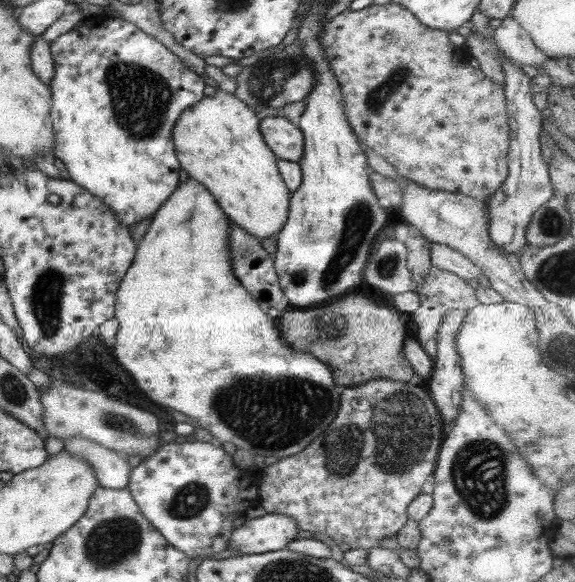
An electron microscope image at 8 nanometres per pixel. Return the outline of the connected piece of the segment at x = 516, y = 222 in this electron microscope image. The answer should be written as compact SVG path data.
M497 50L497 57L504 71L504 100L506 100L510 140L507 154L507 175L487 200L487 233L490 241L504 252L518 254L526 246L525 230L535 208L544 204L552 195L548 165L540 155L540 122L542 115L534 107L529 80L522 71L504 59Z

